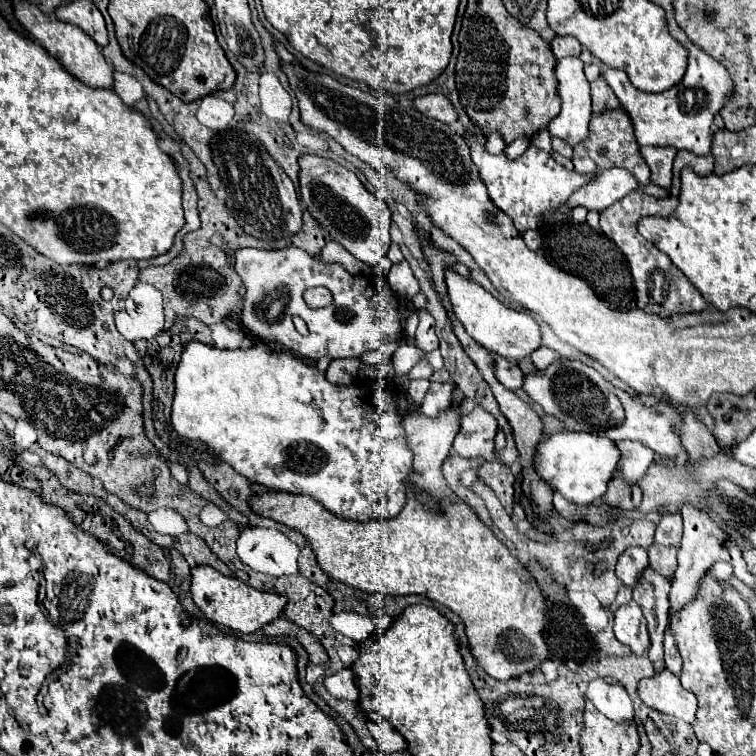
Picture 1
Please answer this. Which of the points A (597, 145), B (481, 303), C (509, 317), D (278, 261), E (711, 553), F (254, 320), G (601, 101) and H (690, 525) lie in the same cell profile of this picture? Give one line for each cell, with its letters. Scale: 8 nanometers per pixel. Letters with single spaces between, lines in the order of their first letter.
A
B C
D F
E H
G

